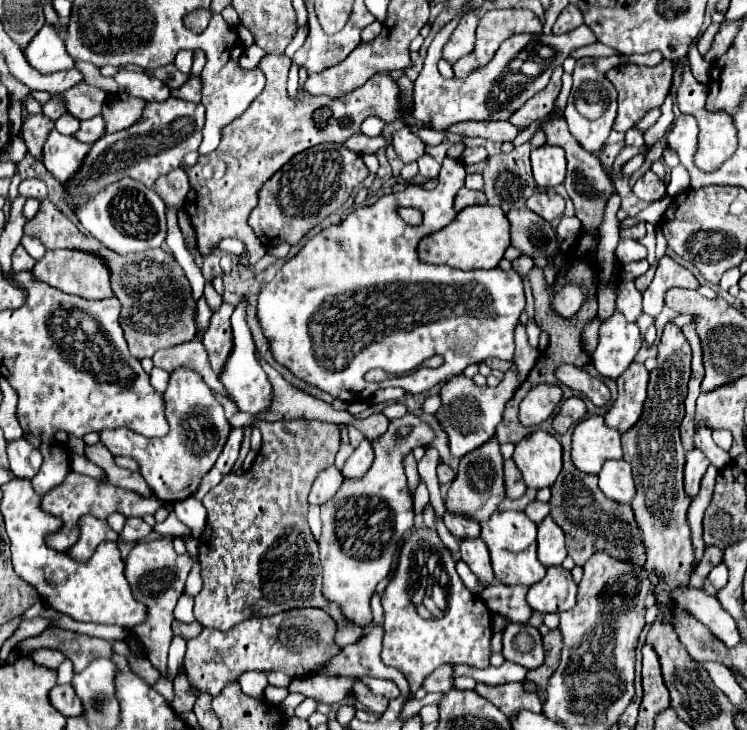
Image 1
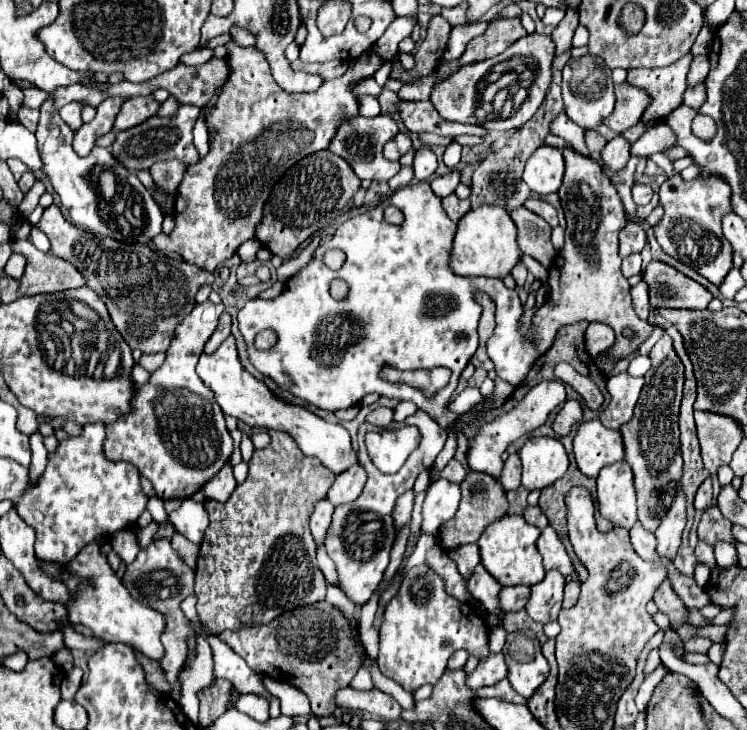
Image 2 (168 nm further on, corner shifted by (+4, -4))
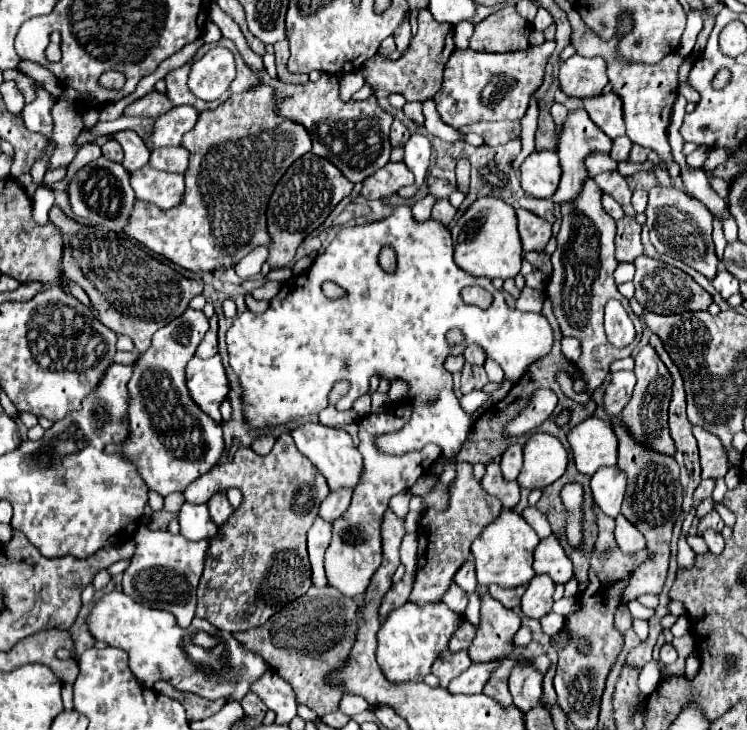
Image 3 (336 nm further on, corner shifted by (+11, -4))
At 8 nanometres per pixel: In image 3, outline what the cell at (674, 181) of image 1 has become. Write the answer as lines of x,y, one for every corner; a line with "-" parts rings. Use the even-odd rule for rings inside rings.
712,148
710,156
704,164
704,170
714,170
718,164
724,164
730,158
730,152
726,148

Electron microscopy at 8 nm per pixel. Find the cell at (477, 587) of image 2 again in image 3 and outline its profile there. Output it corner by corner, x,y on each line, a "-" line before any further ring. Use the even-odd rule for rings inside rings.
480,586
482,608
480,608
480,628
476,638
468,648
474,662
494,662
514,654
514,634
520,628
520,616
506,610
496,602
486,586

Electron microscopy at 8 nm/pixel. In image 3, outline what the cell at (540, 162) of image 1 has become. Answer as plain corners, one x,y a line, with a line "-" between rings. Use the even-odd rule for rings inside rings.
532,152
520,166
520,182
526,194
534,198
552,198
560,182
560,164
556,152

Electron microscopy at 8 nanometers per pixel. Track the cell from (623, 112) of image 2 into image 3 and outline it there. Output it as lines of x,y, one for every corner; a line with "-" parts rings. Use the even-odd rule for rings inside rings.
610,92
610,94
600,94
596,98
586,98
584,108
590,114
592,122
612,140
626,132
622,118
622,100
616,94

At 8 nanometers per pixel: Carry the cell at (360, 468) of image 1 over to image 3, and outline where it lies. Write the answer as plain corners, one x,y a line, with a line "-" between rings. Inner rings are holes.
342,488
342,490
336,490
336,492
330,492
328,498
320,504
320,518
326,520
326,522
334,522
336,518
342,518
344,510
348,508
350,504
350,498
352,498
352,490
348,488

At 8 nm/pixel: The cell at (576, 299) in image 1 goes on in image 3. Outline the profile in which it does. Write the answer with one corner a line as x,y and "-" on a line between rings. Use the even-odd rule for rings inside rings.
590,178
588,182
584,182
584,190
582,190
580,198
562,206
562,228
556,236
558,248
552,254
554,274
550,276
550,282
546,286
548,298
552,300
552,306
554,306
554,316
560,324
562,334
574,336
582,344
582,354
574,362
574,366
580,372
582,380
586,382
584,392
574,390
574,380
570,374
560,372
556,376
562,392
568,398
572,398
574,402
588,402
590,400
590,394
606,380
610,362
630,356
634,346
640,342
640,334
644,328
640,318
630,311
629,301
618,292
618,288
614,284
612,272
618,266
618,262
614,258
616,222
604,212
600,198
602,198
602,190
-
610,298
616,298
624,304
624,308
628,311
636,329
636,339
626,348
614,348
606,340
606,334
604,334
604,306

